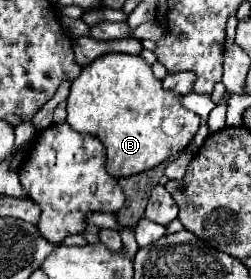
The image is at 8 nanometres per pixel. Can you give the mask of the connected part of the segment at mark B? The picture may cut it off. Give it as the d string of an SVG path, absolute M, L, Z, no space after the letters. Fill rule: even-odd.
M110 53L92 61L88 67L82 69L80 77L72 81L66 123L78 133L88 133L102 141L102 145L106 147L106 169L112 177L120 179L148 171L168 157L182 153L188 141L196 135L200 127L200 117L180 105L178 93L164 91L162 83L152 75L150 65L140 55Z

